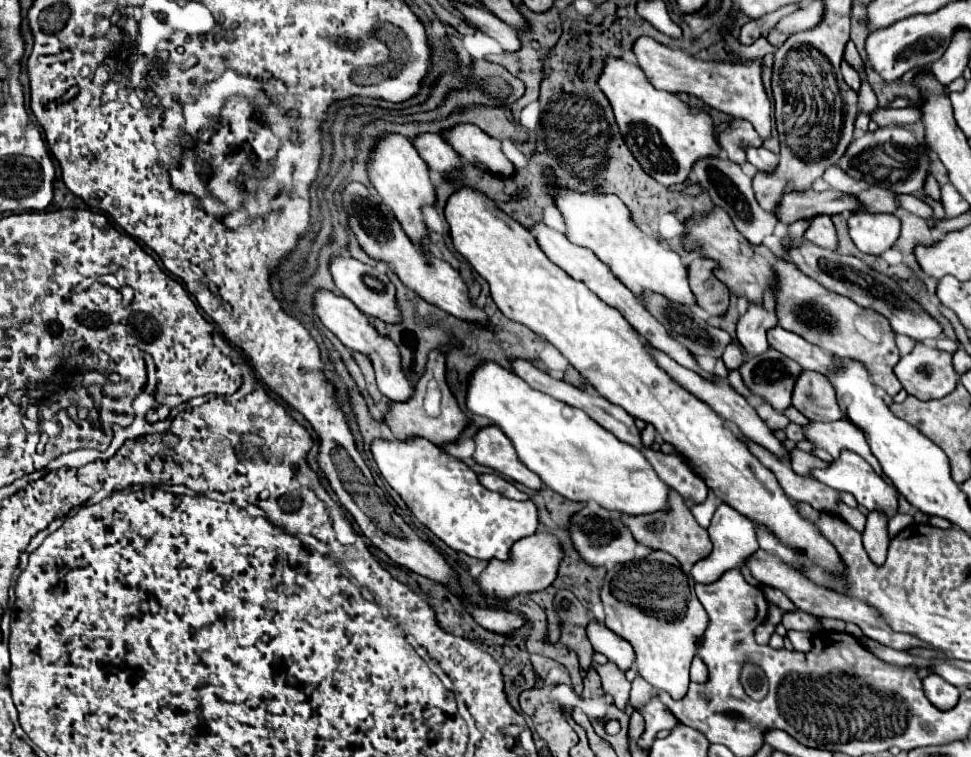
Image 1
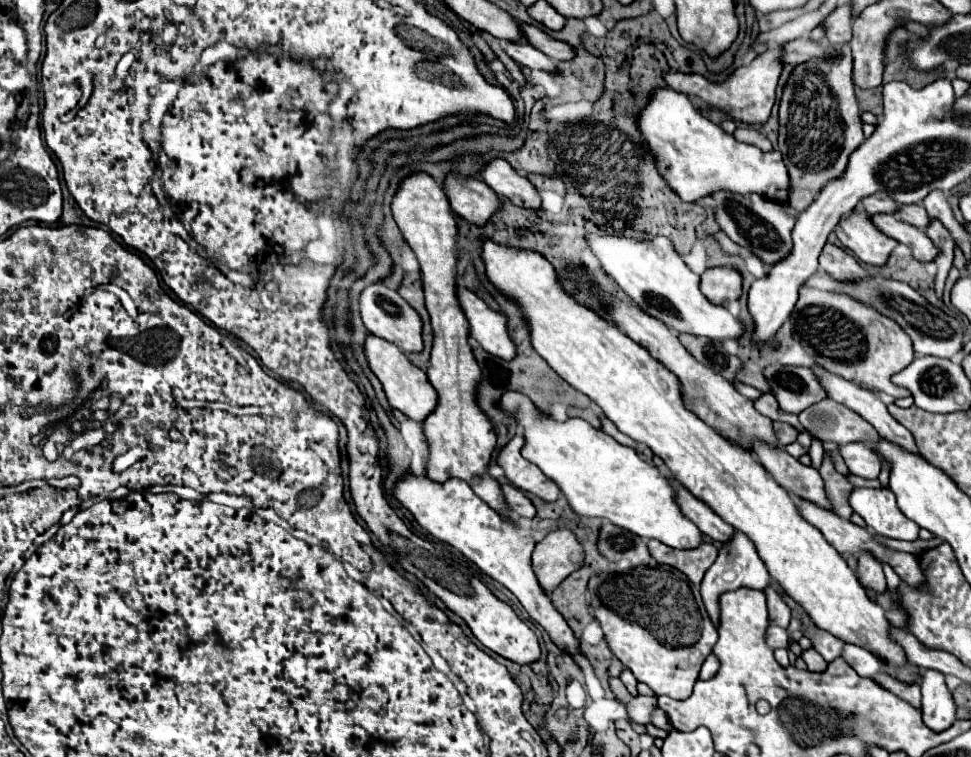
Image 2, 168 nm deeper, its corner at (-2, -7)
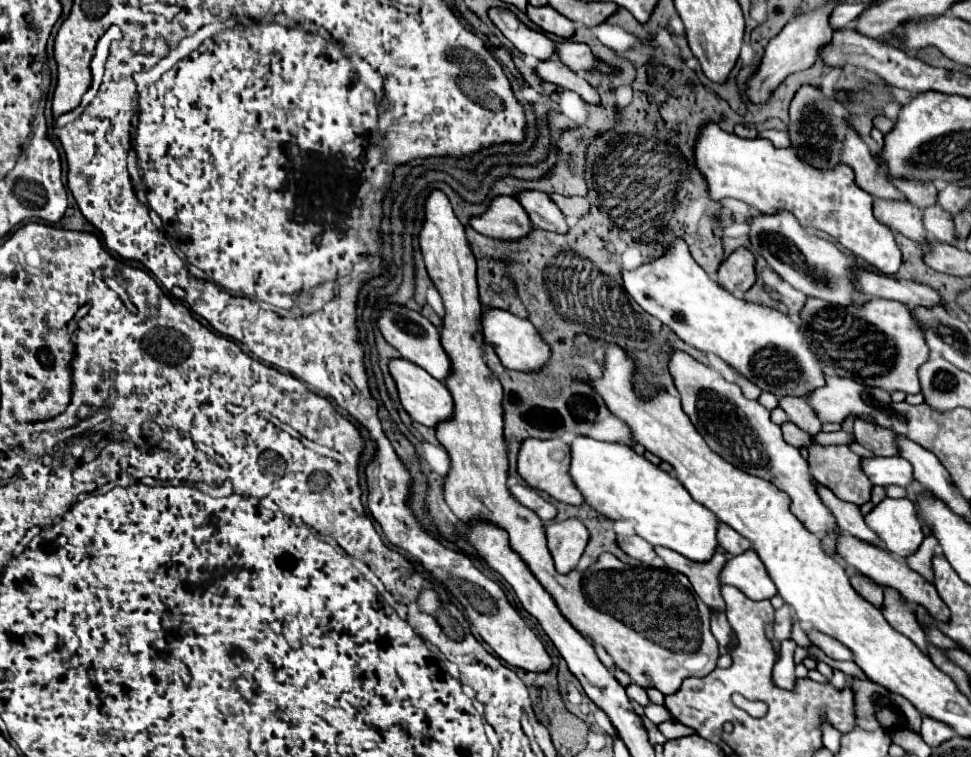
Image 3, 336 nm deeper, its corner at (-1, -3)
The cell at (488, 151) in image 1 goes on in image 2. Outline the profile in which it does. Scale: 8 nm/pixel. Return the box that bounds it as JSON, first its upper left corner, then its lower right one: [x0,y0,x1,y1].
[480,158,540,208]

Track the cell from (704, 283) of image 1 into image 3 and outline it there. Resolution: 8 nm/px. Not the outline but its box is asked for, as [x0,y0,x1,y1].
[719,248,757,294]

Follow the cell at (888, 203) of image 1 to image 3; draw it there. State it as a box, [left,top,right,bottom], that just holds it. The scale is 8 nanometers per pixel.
[925,206,955,244]

